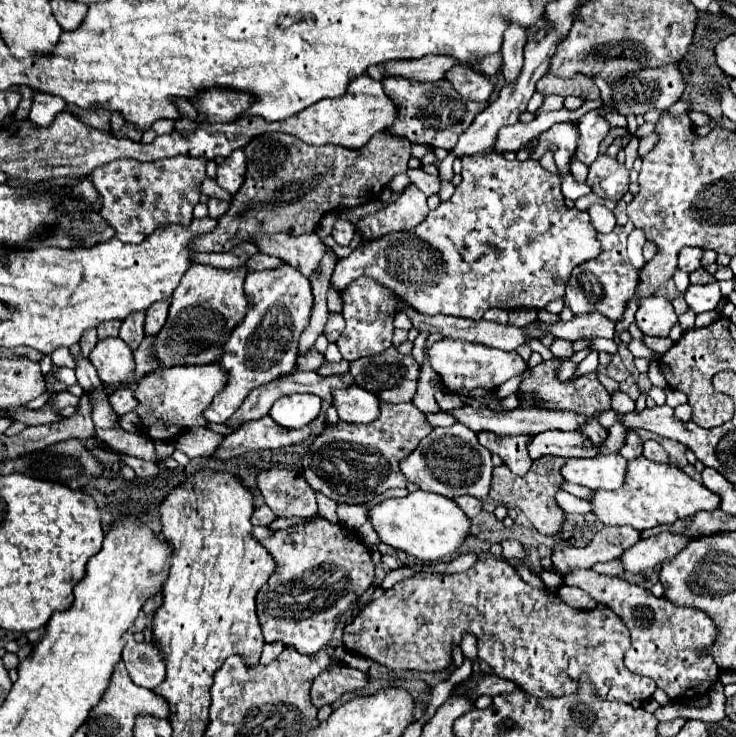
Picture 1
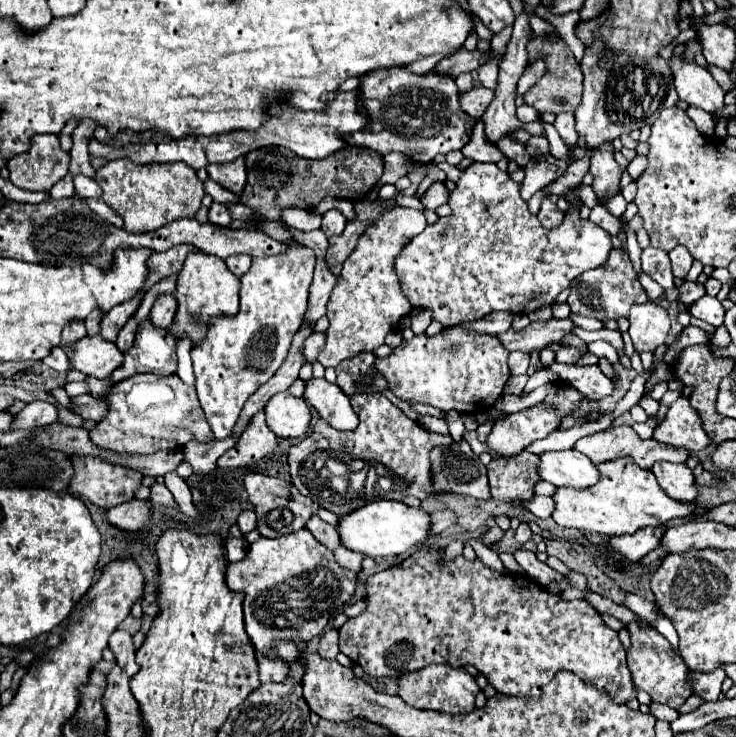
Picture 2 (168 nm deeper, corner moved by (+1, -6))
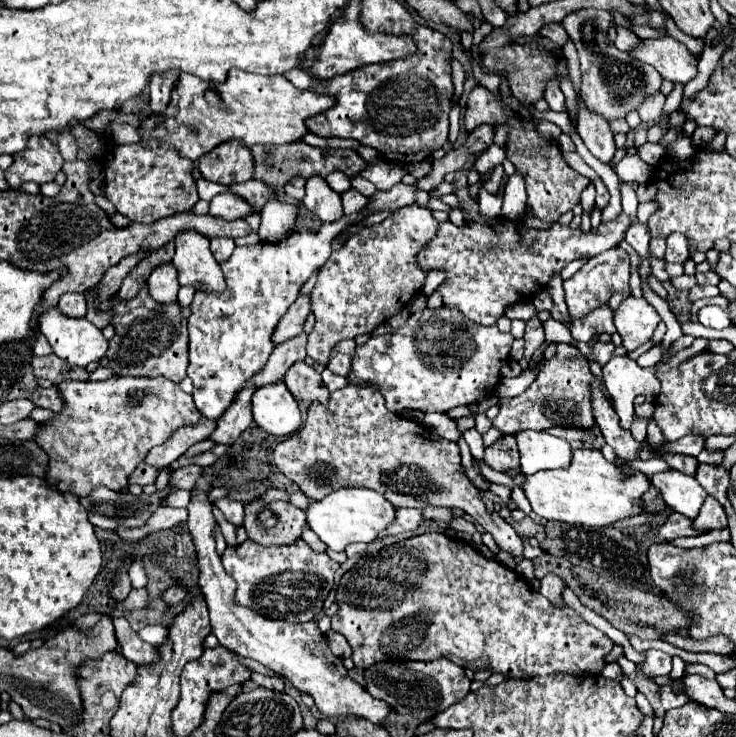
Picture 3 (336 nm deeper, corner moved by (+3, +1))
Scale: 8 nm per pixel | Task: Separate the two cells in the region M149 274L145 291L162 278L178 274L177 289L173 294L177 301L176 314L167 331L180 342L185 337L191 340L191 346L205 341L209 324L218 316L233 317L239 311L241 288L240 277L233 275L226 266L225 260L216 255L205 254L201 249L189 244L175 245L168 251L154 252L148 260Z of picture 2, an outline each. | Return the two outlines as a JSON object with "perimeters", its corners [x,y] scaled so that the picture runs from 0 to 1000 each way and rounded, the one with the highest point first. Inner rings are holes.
{"perimeters":[[[[257,331],[238,332],[228,341],[209,342],[205,351],[201,353],[202,372],[201,381],[197,385],[197,395],[207,391],[208,387],[220,377],[243,370],[249,362],[253,349],[258,343],[273,342],[273,338]]],[[[279,342],[258,343],[240,372],[242,389],[235,399],[240,408],[239,426],[227,449],[232,450],[240,464],[254,457],[260,461],[260,469],[265,469],[279,463],[288,434],[296,429],[322,427],[326,414],[326,376],[311,368],[306,353]]]]}

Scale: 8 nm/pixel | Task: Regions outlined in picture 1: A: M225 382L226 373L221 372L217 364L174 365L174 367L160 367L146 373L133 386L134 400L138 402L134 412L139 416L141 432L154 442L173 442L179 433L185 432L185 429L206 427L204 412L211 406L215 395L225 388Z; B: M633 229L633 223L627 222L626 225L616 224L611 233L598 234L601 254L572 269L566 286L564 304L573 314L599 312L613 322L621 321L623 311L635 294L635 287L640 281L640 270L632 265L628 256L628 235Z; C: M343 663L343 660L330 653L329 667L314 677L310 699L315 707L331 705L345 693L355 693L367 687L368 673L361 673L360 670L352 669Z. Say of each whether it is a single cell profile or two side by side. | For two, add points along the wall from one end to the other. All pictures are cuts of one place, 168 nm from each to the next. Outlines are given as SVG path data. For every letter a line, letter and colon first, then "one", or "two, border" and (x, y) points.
A: one
B: one
C: one

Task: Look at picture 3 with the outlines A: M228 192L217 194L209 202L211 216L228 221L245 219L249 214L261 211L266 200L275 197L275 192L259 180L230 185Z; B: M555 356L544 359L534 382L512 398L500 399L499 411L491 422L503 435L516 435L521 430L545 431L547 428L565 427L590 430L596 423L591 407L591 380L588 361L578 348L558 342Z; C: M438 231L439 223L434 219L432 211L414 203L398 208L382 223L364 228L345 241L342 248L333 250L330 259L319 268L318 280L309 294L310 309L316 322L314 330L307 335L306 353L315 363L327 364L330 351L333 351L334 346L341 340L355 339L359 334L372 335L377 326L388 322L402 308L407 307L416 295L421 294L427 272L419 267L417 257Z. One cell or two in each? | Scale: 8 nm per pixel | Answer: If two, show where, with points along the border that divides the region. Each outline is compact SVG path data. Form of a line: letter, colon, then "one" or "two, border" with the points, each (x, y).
A: two, border (229, 191), (231, 190), (243, 197), (257, 210)
B: one
C: one

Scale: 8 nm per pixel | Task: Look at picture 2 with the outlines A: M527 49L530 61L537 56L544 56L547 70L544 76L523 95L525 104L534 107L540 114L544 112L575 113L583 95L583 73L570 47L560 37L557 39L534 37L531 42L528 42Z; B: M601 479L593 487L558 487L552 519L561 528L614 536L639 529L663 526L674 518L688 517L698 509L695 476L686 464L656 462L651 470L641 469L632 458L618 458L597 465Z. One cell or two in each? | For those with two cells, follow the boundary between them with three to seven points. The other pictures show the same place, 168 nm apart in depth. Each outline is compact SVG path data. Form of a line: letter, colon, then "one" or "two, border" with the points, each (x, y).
A: one
B: two, border (651, 470), (659, 486), (669, 496), (677, 501), (696, 502)

